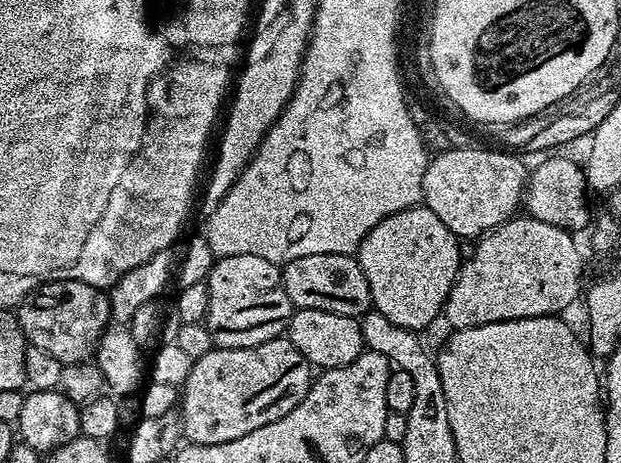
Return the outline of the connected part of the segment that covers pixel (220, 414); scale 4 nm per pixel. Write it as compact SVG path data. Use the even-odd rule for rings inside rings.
M288 338L246 348L214 346L193 362L191 374L179 392L179 415L184 439L191 444L235 442L259 426L279 422L309 392L314 369Z

